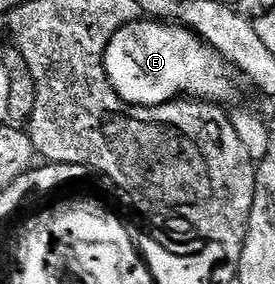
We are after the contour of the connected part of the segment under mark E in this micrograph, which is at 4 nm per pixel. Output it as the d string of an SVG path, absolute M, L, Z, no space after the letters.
M163 20L131 22L129 26L124 26L118 32L114 32L114 36L108 42L106 56L104 57L104 71L114 88L114 92L118 92L118 96L122 100L129 102L132 106L161 106L167 102L179 99L181 96L191 96L196 100L216 100L216 97L224 98L228 94L228 86L226 83L220 82L220 66L222 67L222 59L211 46L205 44L191 30L184 26L180 24L169 24Z

